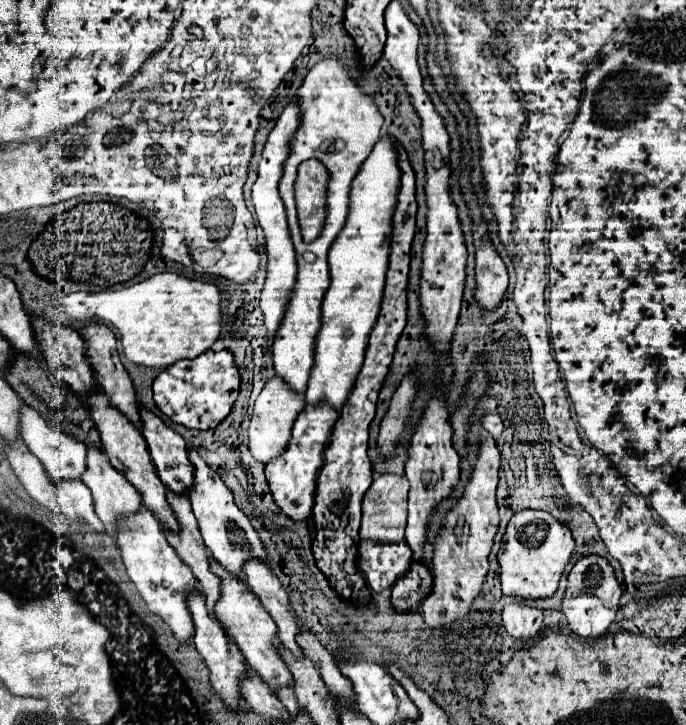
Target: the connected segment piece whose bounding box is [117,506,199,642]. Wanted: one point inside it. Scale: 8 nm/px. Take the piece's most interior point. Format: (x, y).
(161, 578)

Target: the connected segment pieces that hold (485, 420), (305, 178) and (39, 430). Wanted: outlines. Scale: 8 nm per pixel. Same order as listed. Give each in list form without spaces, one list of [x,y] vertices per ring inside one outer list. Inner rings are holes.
[[[485,412],[481,418],[481,424],[493,438],[499,438],[499,434],[503,432],[503,422],[497,412]]]
[[[317,158],[301,162],[295,180],[295,204],[303,242],[313,242],[323,230],[327,182],[327,168]]]
[[[21,404],[19,408],[21,414],[21,436],[27,444],[27,448],[41,460],[41,464],[47,468],[49,476],[53,482],[61,482],[65,478],[81,478],[85,472],[85,458],[87,458],[87,446],[79,440],[75,440],[73,436],[67,436],[63,430],[51,426],[39,412],[35,412],[35,408]]]

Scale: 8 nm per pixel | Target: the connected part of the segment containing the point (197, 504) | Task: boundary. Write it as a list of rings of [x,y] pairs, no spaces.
[[[189,446],[187,450],[189,450],[189,458],[193,462],[193,468],[195,468],[195,480],[193,480],[193,488],[189,492],[189,500],[193,504],[193,514],[197,518],[203,542],[223,568],[227,568],[233,576],[239,576],[243,580],[243,564],[247,562],[247,558],[257,556],[267,564],[265,548],[263,548],[257,532],[249,524],[249,518],[235,506],[233,494],[225,486],[225,482],[219,478],[219,474],[203,462],[203,458],[197,454],[195,448]]]

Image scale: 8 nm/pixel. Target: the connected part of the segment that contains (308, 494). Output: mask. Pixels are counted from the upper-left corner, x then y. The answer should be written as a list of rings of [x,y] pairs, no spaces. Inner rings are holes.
[[[319,402],[319,406],[307,404],[293,424],[291,444],[287,446],[287,452],[283,452],[283,456],[279,456],[275,460],[269,460],[265,466],[267,482],[271,486],[277,506],[295,522],[307,520],[311,516],[317,474],[319,474],[319,468],[323,466],[325,444],[333,430],[333,424],[337,422],[337,416],[339,416],[339,412],[333,410],[327,402]]]

